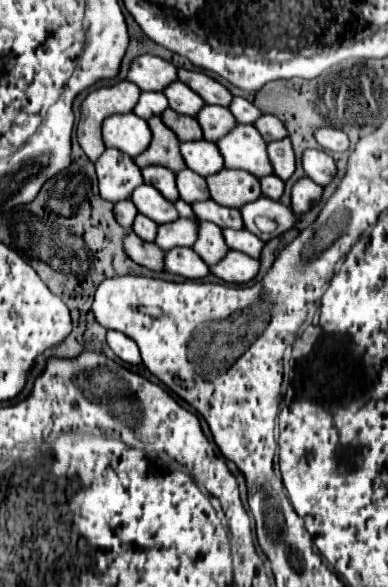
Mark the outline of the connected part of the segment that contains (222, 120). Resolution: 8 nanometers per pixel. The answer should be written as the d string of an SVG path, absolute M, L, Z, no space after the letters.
M204 106L196 118L204 130L204 138L212 142L218 142L224 134L228 134L228 130L232 130L232 126L236 126L232 112L222 106Z

